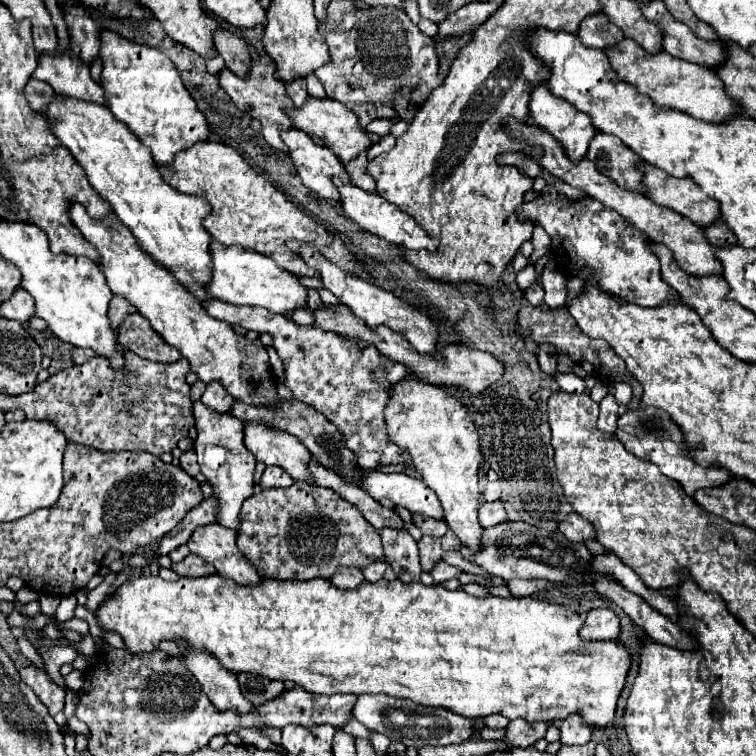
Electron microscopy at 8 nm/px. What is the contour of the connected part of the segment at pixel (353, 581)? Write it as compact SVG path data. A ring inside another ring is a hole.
M338 568L330 578L328 578L336 588L356 588L360 582L364 582L364 576L358 568Z

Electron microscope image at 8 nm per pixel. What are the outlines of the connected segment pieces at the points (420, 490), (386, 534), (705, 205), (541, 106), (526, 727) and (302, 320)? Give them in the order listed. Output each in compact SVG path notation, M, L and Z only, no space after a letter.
M368 474L368 494L374 500L384 496L392 498L394 504L404 506L410 514L422 514L432 518L442 518L442 506L432 488L424 484L424 480L410 478L406 474Z
M380 530L384 552L388 554L388 564L394 568L396 576L402 582L420 580L420 558L418 558L418 544L410 536L408 530Z
M642 162L644 168L644 184L648 188L648 198L660 206L666 206L694 224L706 228L718 222L720 216L720 202L702 194L698 184L688 178L674 178L668 176L664 170L654 168Z
M546 86L532 88L532 92L530 92L530 118L532 118L534 126L546 130L550 136L554 136L560 142L560 146L564 148L564 154L572 162L580 162L586 156L588 144L596 134L592 120L584 112L572 108L572 104L568 104L566 100L558 100L556 96L552 96Z
M512 720L506 726L506 736L502 738L510 748L528 748L536 740L544 738L550 724L528 724L524 720Z
M299 309L295 311L291 318L298 326L310 326L314 323L312 312L306 309Z

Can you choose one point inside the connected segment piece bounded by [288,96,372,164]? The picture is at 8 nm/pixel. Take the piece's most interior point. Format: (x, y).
(338, 127)

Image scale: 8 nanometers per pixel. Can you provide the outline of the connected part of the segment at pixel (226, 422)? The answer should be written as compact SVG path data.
M194 402L194 418L198 430L194 450L198 454L200 472L212 484L214 496L218 500L216 522L230 530L238 530L240 528L238 514L242 502L254 494L254 466L256 466L256 458L244 446L244 422L240 422L232 414L220 414L200 402Z

